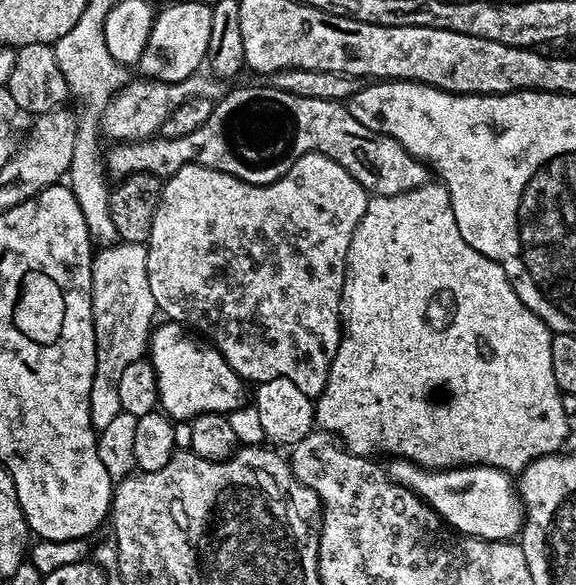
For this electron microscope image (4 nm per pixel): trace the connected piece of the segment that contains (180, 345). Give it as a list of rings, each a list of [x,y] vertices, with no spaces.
[[[157,323],[150,333],[150,359],[156,375],[159,407],[176,422],[191,421],[192,417],[201,416],[203,412],[227,414],[245,407],[245,381],[226,362],[216,345],[197,338],[185,325],[163,323]]]

